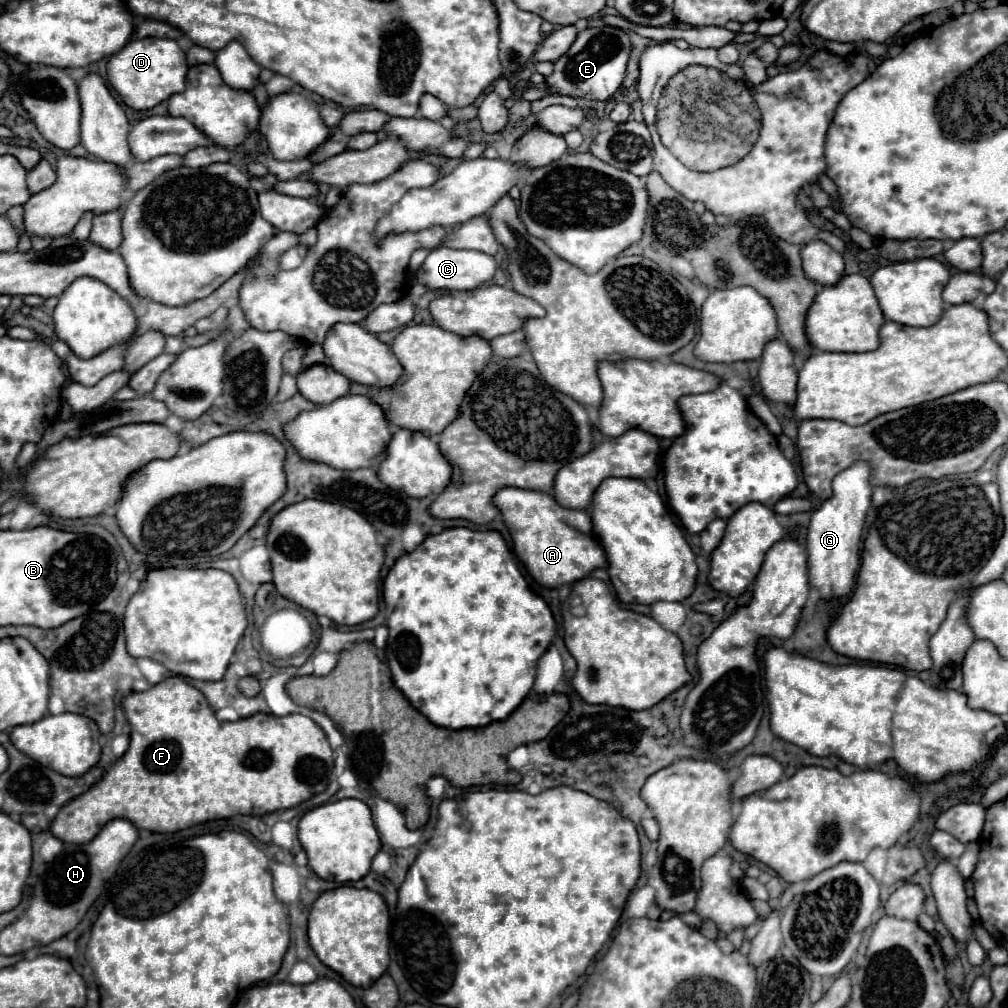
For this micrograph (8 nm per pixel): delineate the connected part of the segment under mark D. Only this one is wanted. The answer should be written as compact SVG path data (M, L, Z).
M134 38L108 60L108 82L120 94L122 102L134 110L148 110L186 88L186 56L176 40L170 38Z

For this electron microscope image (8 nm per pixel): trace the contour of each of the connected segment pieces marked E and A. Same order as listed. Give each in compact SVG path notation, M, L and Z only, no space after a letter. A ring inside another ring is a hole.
M614 26L586 28L578 34L570 50L554 62L554 72L544 78L548 94L562 94L584 100L608 100L622 84L630 56L630 38Z
M522 488L498 490L492 504L500 510L502 520L512 534L516 556L538 584L546 588L572 584L606 564L604 550L592 538L592 522L586 510L560 508L552 494Z

